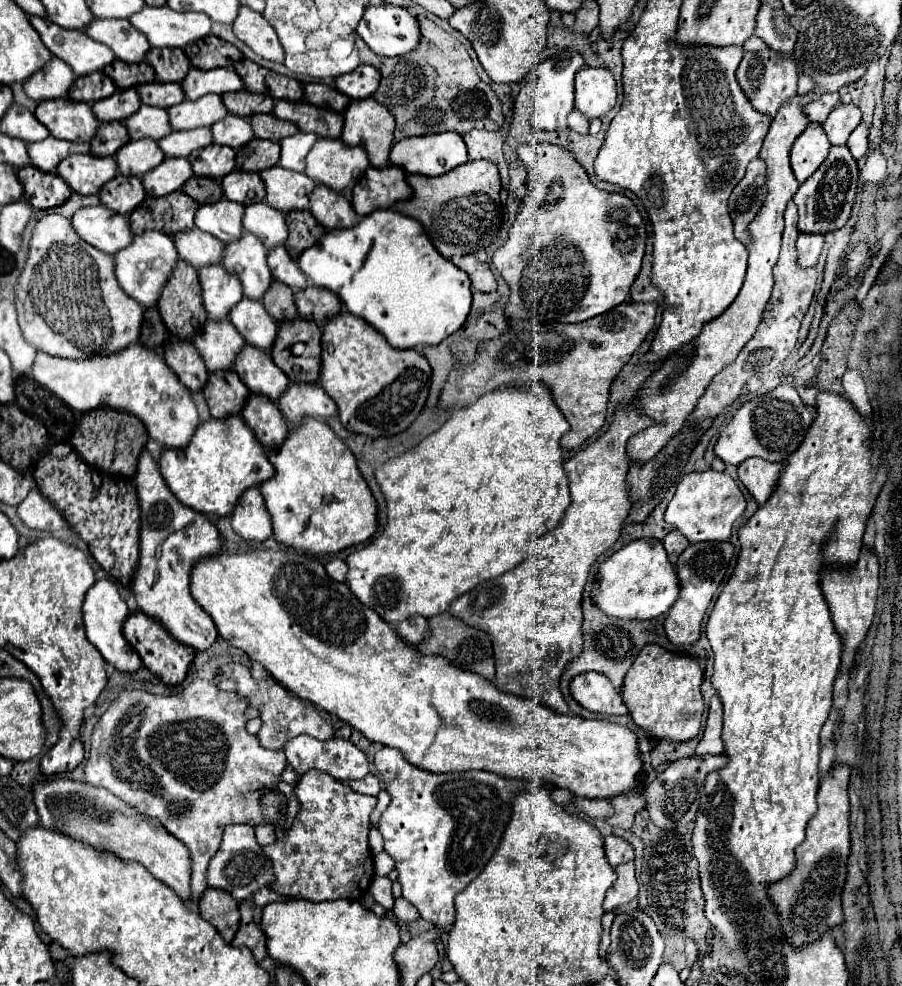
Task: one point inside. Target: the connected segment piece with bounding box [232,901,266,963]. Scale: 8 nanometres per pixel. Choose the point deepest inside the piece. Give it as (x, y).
(249, 935)

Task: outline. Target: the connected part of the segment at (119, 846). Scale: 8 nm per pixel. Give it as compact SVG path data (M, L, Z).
M50 779L32 785L34 805L40 815L40 823L48 829L62 831L76 837L92 847L100 847L116 853L120 859L138 861L146 867L158 881L166 883L178 893L182 901L190 897L190 855L182 841L174 839L162 825L146 815L136 813L116 795L106 789L92 787L88 783L78 783L72 779Z

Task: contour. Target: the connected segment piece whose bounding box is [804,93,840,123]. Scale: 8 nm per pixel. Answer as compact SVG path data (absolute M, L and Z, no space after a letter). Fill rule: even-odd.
M828 93L828 95L820 97L818 101L806 105L804 111L806 111L806 115L808 115L812 121L820 121L820 123L824 123L826 117L830 115L830 111L838 105L838 101L840 101L840 95L838 95L838 93Z

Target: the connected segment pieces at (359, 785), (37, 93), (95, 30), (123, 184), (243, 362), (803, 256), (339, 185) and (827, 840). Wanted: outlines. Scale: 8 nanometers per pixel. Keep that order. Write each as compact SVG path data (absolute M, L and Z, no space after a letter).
M376 775L358 779L358 781L348 781L348 785L350 785L354 791L364 793L364 795L378 795L378 793L380 793L380 781L378 781Z
M54 57L44 65L42 71L34 73L24 83L24 91L34 101L46 101L66 97L70 85L74 85L74 71L64 61Z
M94 19L90 27L86 27L86 35L108 45L116 59L126 63L144 61L146 53L150 51L148 37L138 33L138 29L134 29L128 19Z
M120 173L108 181L100 191L100 201L108 209L128 215L144 201L144 187L138 177L122 177Z
M250 345L236 357L234 371L252 395L264 395L274 403L290 385L288 377L274 365L272 357Z
M800 233L798 243L796 243L798 263L802 267L816 265L818 257L820 257L820 251L822 251L822 245L824 245L824 235L818 237L818 233Z
M318 139L306 157L304 175L308 175L318 185L326 185L332 191L342 193L344 189L352 189L358 183L358 177L362 177L368 167L370 163L362 147L348 147L340 139Z
M846 765L830 769L818 789L818 811L808 823L806 841L796 849L796 869L790 877L770 887L770 899L776 905L784 935L792 945L804 945L818 939L824 931L842 923L840 891L846 879L846 857L850 851L848 831L848 777Z

